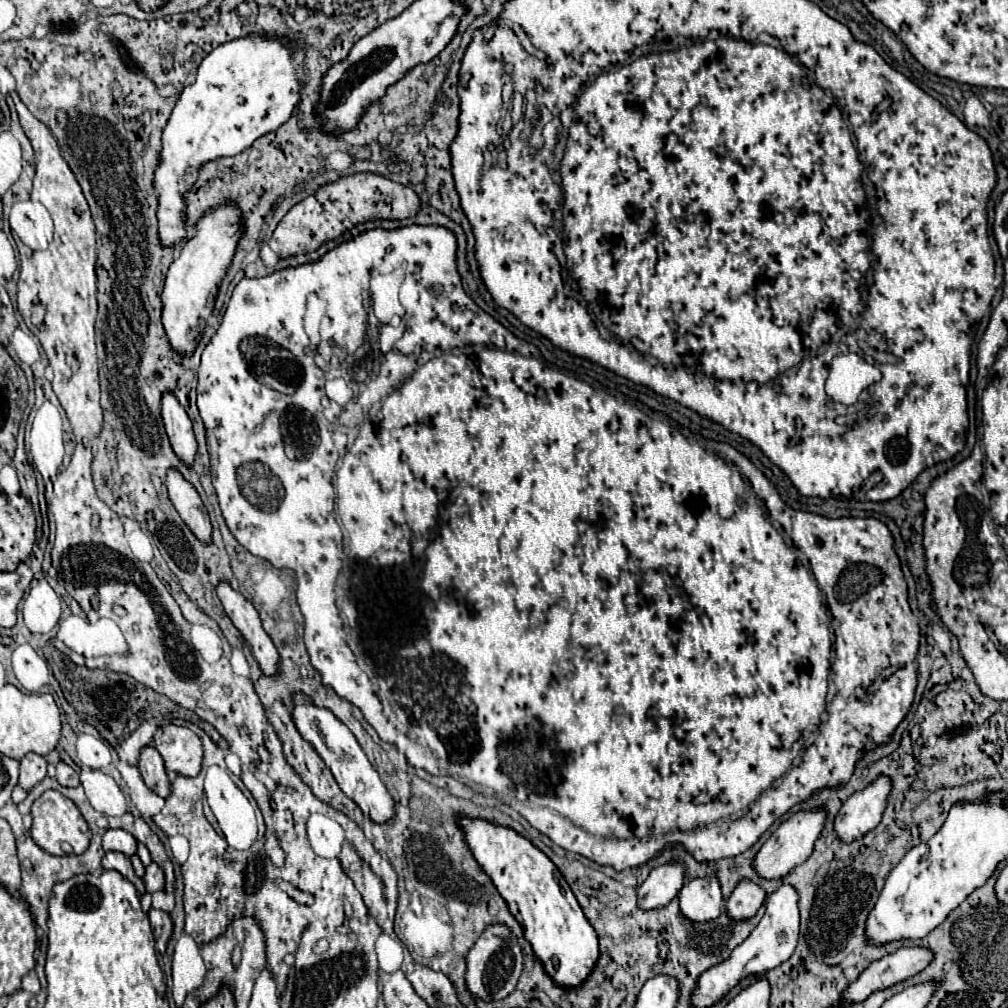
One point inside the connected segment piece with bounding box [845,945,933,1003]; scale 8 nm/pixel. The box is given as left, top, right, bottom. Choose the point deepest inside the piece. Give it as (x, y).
(905, 962)

